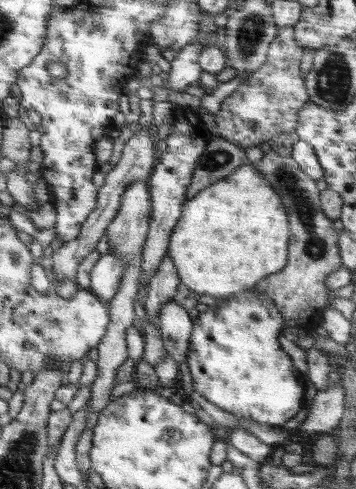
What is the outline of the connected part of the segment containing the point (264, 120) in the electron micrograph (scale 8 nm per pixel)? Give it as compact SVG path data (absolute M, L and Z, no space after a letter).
M286 26L278 34L269 48L269 64L253 71L233 94L222 101L221 110L213 113L215 130L221 138L239 147L260 146L282 132L295 131L303 102L309 96L307 85L301 78L301 44L296 40L294 27Z

